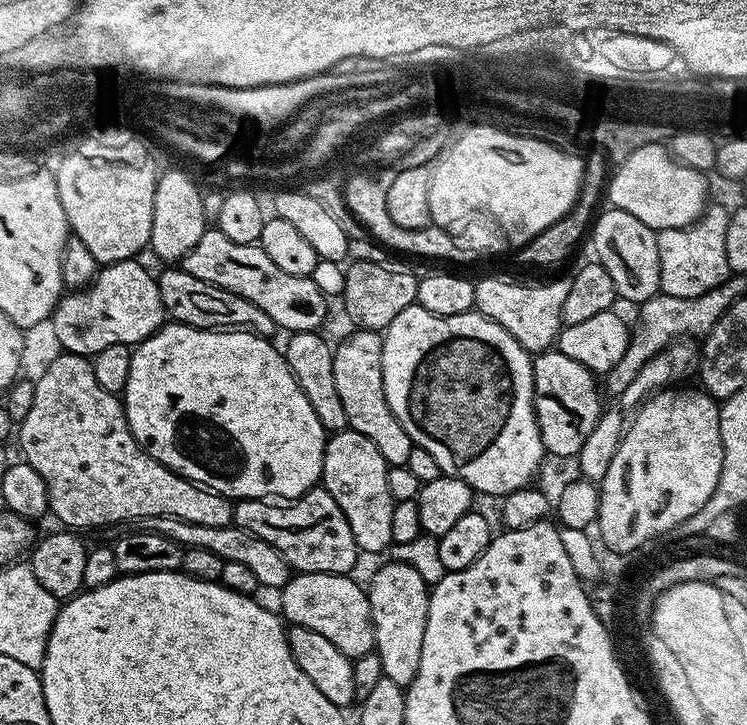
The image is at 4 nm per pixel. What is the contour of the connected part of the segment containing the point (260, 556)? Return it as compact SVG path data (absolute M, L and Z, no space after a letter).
M142 516L138 520L138 528L141 532L153 532L162 534L162 538L170 538L170 542L178 542L181 548L197 548L198 550L210 550L213 554L218 554L225 564L239 562L241 566L247 566L258 578L260 588L276 588L282 590L288 585L290 579L290 569L286 558L270 546L270 542L262 542L254 534L250 534L245 528L238 528L235 524L226 526L198 526L198 522L186 522L182 518L173 516Z

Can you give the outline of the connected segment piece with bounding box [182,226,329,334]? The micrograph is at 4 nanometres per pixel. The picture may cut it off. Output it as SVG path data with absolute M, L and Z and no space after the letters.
M215 226L209 227L202 238L198 238L198 246L184 256L182 266L186 274L194 274L194 278L202 278L202 282L230 290L246 298L246 302L254 302L254 306L259 306L274 318L277 329L284 331L285 328L288 334L317 331L328 312L329 301L322 290L314 286L311 276L285 274L270 262L266 250L262 250L259 243L230 242L230 238Z

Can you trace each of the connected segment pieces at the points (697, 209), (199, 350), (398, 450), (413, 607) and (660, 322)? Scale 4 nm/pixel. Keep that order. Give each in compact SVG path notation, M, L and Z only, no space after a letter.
M661 141L643 144L621 161L617 168L606 188L609 205L633 215L651 229L685 228L692 225L708 206L709 177L681 163Z
M168 322L153 336L135 345L130 362L130 382L126 382L126 390L122 393L122 403L130 430L136 441L144 447L146 454L150 454L150 458L154 458L171 472L177 472L178 475L191 480L193 484L210 488L233 501L268 500L276 498L272 496L281 496L281 501L291 502L317 487L318 481L324 475L326 433L322 422L318 422L318 414L314 414L310 402L306 402L306 394L302 394L290 366L284 361L283 351L279 347L275 348L272 343L271 339L255 336L252 332L195 328Z
M352 330L352 333L339 345L335 345L334 386L338 386L338 398L342 398L342 407L346 410L348 428L362 434L362 438L370 438L374 442L378 454L391 467L407 465L413 442L410 434L402 430L402 422L394 418L390 406L386 402L386 390L382 382L382 346L384 337L379 332Z
M393 559L387 563L366 584L374 650L382 662L384 676L390 678L390 682L407 686L414 682L414 674L418 674L418 662L422 662L422 638L426 638L430 585L418 575L414 566Z
M727 287L715 288L710 290L704 296L694 298L674 298L658 294L650 298L646 303L639 305L640 321L637 322L636 328L631 329L628 346L622 354L622 362L616 364L606 373L602 380L602 388L605 393L609 392L609 397L615 398L634 382L634 374L646 366L650 358L654 358L666 345L684 337L703 338L714 326L714 322L726 310L730 299L730 293Z

